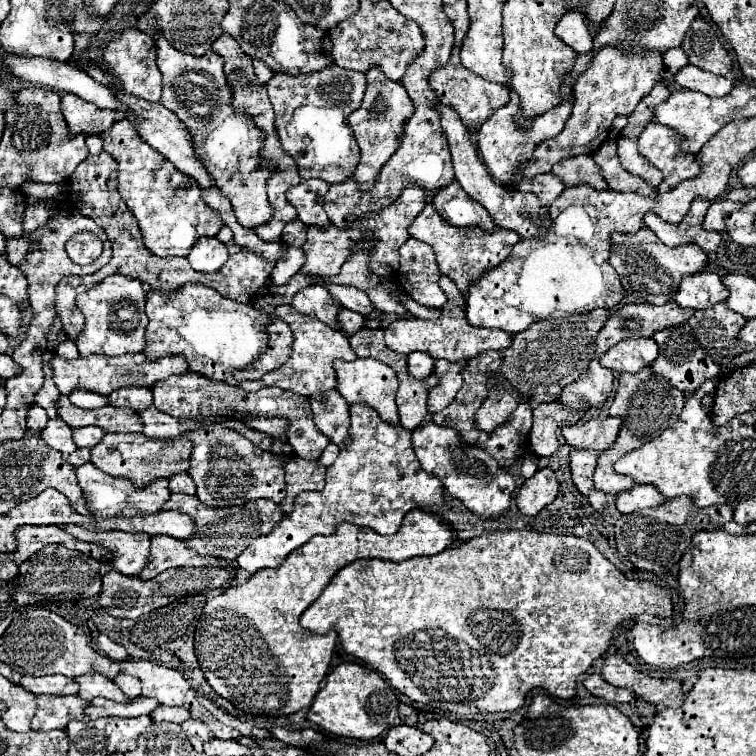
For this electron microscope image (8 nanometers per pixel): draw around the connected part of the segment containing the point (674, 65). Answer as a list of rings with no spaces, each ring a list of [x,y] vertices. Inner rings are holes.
[[[681,47],[669,49],[669,51],[665,53],[663,61],[665,61],[665,69],[667,69],[669,73],[675,73],[675,71],[679,71],[681,67],[685,67],[685,65],[689,63],[688,57],[683,53]]]

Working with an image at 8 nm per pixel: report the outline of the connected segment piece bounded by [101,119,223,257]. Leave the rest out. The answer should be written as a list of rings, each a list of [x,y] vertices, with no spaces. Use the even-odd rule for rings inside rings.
[[[121,119],[101,135],[103,151],[117,161],[117,189],[129,211],[135,215],[145,247],[159,257],[187,257],[199,237],[217,237],[223,221],[219,213],[201,199],[201,189],[191,177],[179,173],[171,161],[147,145],[135,127]]]

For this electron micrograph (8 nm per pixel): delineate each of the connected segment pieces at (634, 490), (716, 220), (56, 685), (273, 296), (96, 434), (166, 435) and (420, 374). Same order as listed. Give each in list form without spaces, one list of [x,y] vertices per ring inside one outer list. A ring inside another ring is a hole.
[[[633,485],[627,491],[621,491],[615,499],[615,505],[621,513],[633,513],[637,509],[657,507],[665,503],[665,497],[653,485]]]
[[[713,201],[707,215],[705,215],[705,221],[703,221],[703,229],[707,231],[725,231],[725,217],[727,213],[731,211],[737,211],[741,209],[743,205],[741,203],[735,203],[735,201]]]
[[[45,675],[45,677],[21,677],[19,685],[23,685],[25,691],[35,695],[77,695],[79,687],[75,681],[63,675]]]
[[[297,273],[287,285],[281,285],[281,287],[273,285],[271,281],[267,281],[267,283],[265,283],[263,287],[259,287],[259,291],[253,295],[251,305],[253,305],[255,309],[271,315],[277,305],[283,305],[283,303],[285,303],[285,305],[291,305],[291,303],[293,303],[293,297],[295,297],[301,289],[309,287],[313,281],[315,281],[315,279],[313,279],[313,277],[307,277],[305,273]]]
[[[83,427],[83,429],[73,429],[73,441],[77,447],[87,447],[93,449],[101,439],[105,431],[99,427]]]
[[[155,407],[145,409],[141,413],[141,417],[143,417],[143,423],[145,423],[143,435],[151,437],[151,439],[175,439],[175,437],[183,435],[185,431],[199,427],[197,421],[179,421],[179,419],[167,415],[167,413],[157,411]]]
[[[419,351],[411,353],[409,355],[409,373],[411,373],[411,377],[415,377],[415,379],[427,377],[427,373],[433,371],[433,363],[435,363],[435,359],[431,359],[429,353],[419,353]]]

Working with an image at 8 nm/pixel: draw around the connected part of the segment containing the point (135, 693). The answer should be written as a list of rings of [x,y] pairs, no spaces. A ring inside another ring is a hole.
[[[117,675],[113,681],[115,681],[115,685],[123,691],[125,697],[133,699],[133,697],[139,697],[139,695],[141,695],[141,685],[139,685],[139,679],[137,679],[137,677]]]

